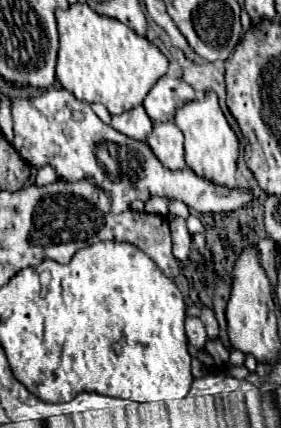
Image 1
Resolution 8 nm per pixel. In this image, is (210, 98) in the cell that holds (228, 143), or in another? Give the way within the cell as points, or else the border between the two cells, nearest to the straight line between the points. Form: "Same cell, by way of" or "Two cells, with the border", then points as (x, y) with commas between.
Same cell, by way of (228, 141)

